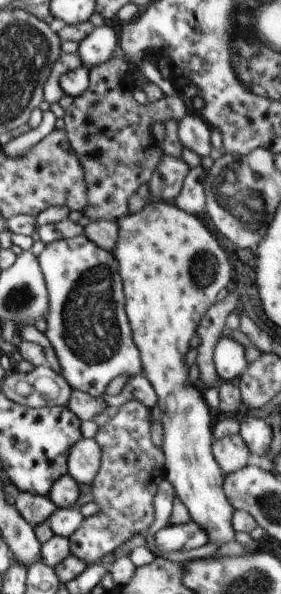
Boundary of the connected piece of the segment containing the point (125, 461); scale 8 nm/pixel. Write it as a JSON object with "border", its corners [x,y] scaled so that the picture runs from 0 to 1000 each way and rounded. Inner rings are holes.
{"border":[[[463,673],[413,687],[395,707],[356,717],[335,737],[359,753],[359,788],[320,828],[352,862],[299,872],[249,902],[253,934],[310,953],[359,948],[359,939],[406,929],[480,899],[512,899],[544,882],[544,838],[577,808],[591,806],[587,764],[537,741],[537,694],[505,677]]]}

